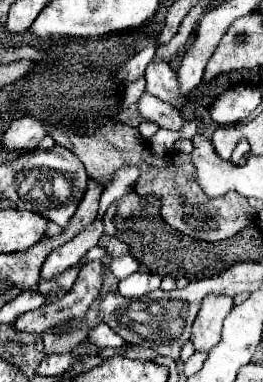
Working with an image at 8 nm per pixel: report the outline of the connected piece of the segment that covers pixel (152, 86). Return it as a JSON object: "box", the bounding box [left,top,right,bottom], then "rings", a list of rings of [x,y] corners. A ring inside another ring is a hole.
{"box":[145,61,179,101],"rings":[[[151,61],[145,69],[147,91],[159,97],[161,101],[173,101],[179,93],[177,75],[165,61]]]}

